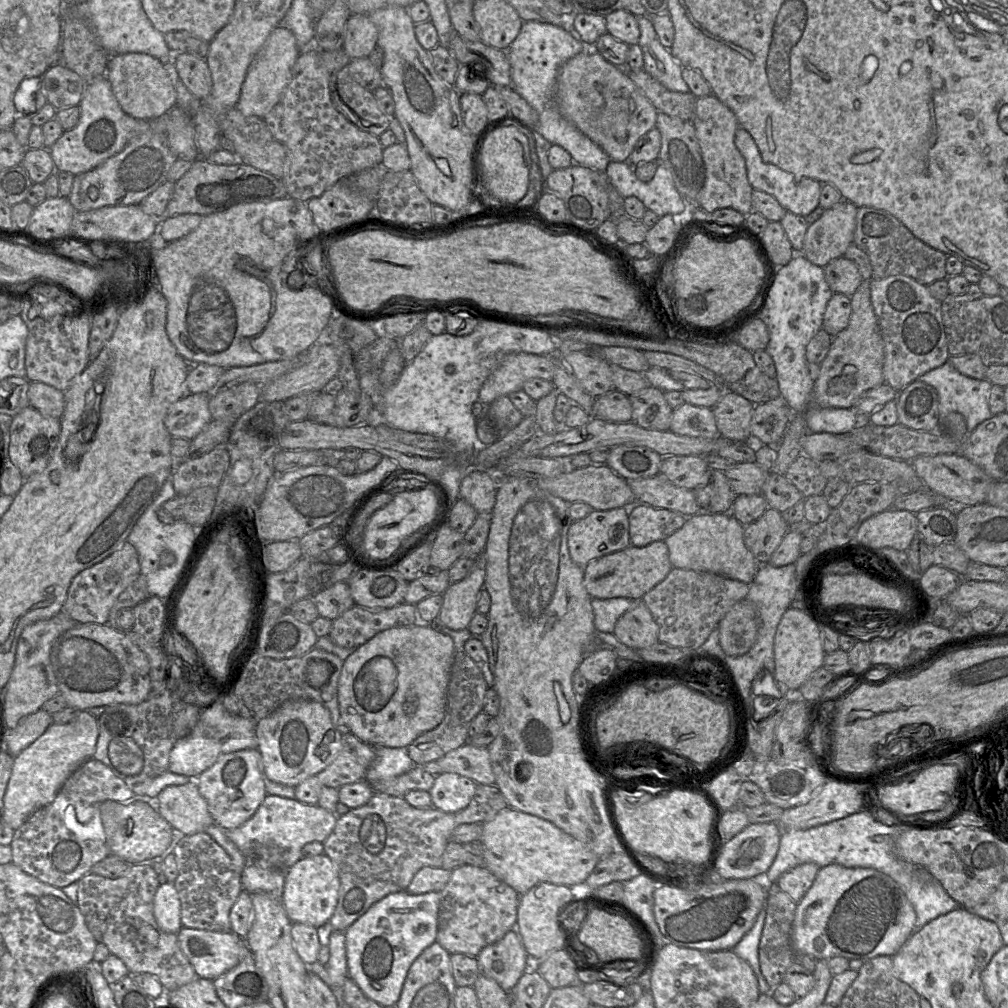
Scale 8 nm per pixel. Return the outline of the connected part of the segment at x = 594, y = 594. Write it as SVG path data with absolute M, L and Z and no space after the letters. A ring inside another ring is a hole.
M655 541L644 547L629 545L625 549L604 555L583 567L583 584L591 598L641 598L663 581L672 570L668 547L664 541Z

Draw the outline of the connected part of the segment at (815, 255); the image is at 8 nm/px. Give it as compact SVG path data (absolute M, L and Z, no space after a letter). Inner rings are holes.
M842 200L832 208L825 210L817 221L809 225L801 254L811 263L823 268L833 259L842 257L847 248L854 244L857 211L858 207L848 200Z

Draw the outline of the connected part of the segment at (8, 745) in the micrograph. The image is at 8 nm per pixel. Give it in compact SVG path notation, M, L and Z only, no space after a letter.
M41 708L21 718L12 729L7 729L5 725L2 733L2 750L5 748L15 757L40 737L52 723L52 715Z

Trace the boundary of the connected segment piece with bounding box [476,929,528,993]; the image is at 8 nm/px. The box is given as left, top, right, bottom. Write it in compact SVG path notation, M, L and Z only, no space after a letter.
M512 929L500 941L483 948L476 958L481 973L510 993L527 970L527 957L517 930Z

